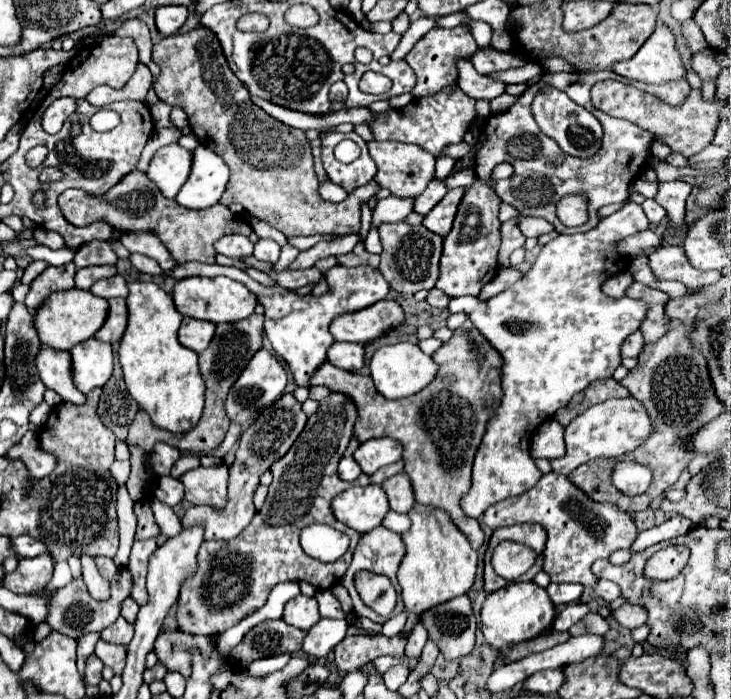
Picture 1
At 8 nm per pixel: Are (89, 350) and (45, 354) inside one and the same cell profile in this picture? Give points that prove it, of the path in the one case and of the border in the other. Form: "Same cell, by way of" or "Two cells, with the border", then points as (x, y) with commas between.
Two cells, with the border (69, 351), (72, 360), (71, 374), (74, 385), (81, 391), (81, 394), (84, 394), (86, 396)

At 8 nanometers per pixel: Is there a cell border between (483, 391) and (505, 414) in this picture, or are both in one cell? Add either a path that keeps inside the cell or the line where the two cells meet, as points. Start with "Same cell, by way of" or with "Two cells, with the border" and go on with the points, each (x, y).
Two cells, with the border (501, 356), (504, 359), (503, 399), (500, 406), (496, 409), (495, 415), (489, 420), (487, 431), (480, 445)

